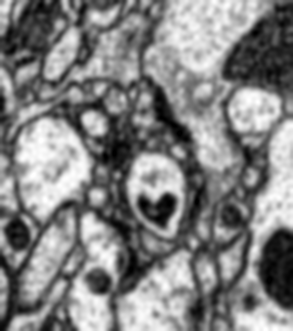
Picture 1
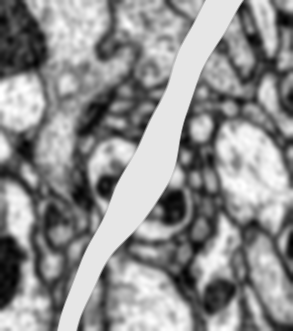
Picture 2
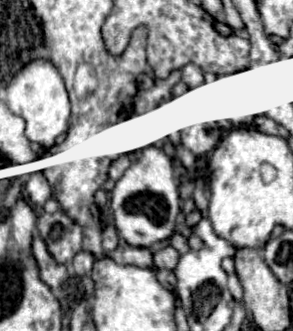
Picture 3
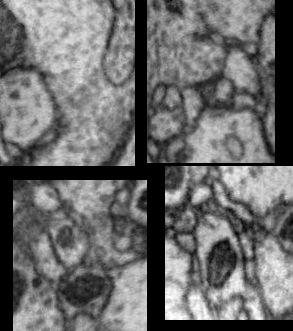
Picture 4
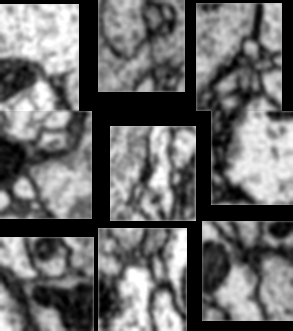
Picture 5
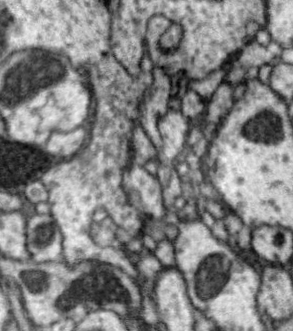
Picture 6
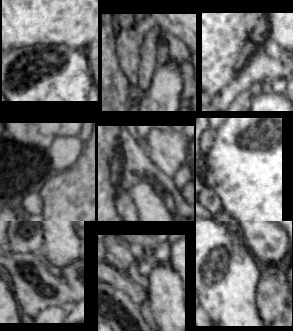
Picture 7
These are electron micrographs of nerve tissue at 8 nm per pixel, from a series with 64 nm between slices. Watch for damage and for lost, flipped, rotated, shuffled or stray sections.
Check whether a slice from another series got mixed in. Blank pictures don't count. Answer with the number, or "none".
none

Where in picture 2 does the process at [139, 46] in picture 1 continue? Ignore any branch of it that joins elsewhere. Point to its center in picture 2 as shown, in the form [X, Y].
[172, 46]

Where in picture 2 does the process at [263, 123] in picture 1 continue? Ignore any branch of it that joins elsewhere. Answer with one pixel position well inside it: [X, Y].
[21, 98]

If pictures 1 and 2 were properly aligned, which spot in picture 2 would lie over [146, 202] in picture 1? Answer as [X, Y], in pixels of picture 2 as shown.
[168, 212]

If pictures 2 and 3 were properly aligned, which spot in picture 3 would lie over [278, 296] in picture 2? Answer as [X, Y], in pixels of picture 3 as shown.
[265, 299]

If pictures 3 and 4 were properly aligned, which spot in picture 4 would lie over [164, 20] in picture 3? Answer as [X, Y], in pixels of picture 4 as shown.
[152, 44]

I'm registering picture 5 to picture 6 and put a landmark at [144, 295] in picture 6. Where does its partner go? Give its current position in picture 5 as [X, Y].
[138, 306]

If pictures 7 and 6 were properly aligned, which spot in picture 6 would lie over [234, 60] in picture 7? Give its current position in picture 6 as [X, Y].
[226, 40]

